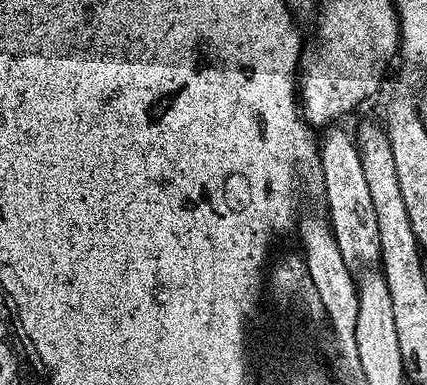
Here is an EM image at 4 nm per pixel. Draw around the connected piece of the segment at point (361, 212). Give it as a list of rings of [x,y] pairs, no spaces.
[[[340,125],[329,126],[323,132],[319,144],[318,169],[322,171],[328,222],[348,268],[351,271],[372,269],[380,263],[381,255],[380,232],[372,196],[355,138],[351,132],[349,135],[346,130],[336,126]]]

